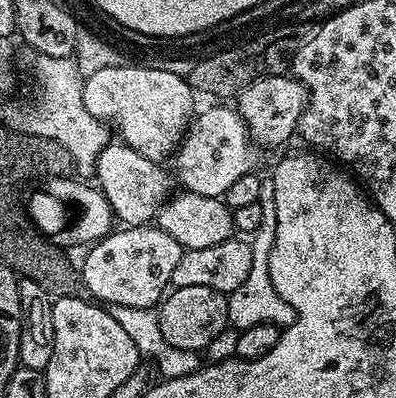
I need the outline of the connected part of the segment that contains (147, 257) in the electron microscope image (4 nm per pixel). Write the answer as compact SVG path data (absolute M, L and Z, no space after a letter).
M143 224L139 228L120 227L104 236L102 240L96 240L86 249L87 257L83 260L83 268L81 264L82 287L84 284L88 292L86 295L103 306L116 304L154 309L168 291L173 269L177 267L177 262L181 262L184 251L185 249L176 240L169 238L169 234L165 234L165 230L161 230L158 226Z

